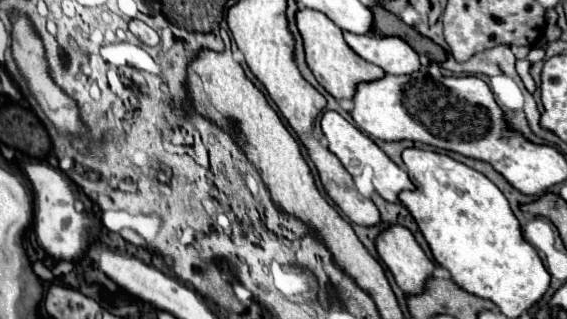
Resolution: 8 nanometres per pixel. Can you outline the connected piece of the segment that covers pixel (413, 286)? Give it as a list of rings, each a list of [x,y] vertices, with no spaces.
[[[399,223],[387,225],[375,239],[375,249],[387,269],[391,271],[395,283],[409,295],[421,293],[425,279],[433,271],[431,259],[419,247],[409,229]]]

